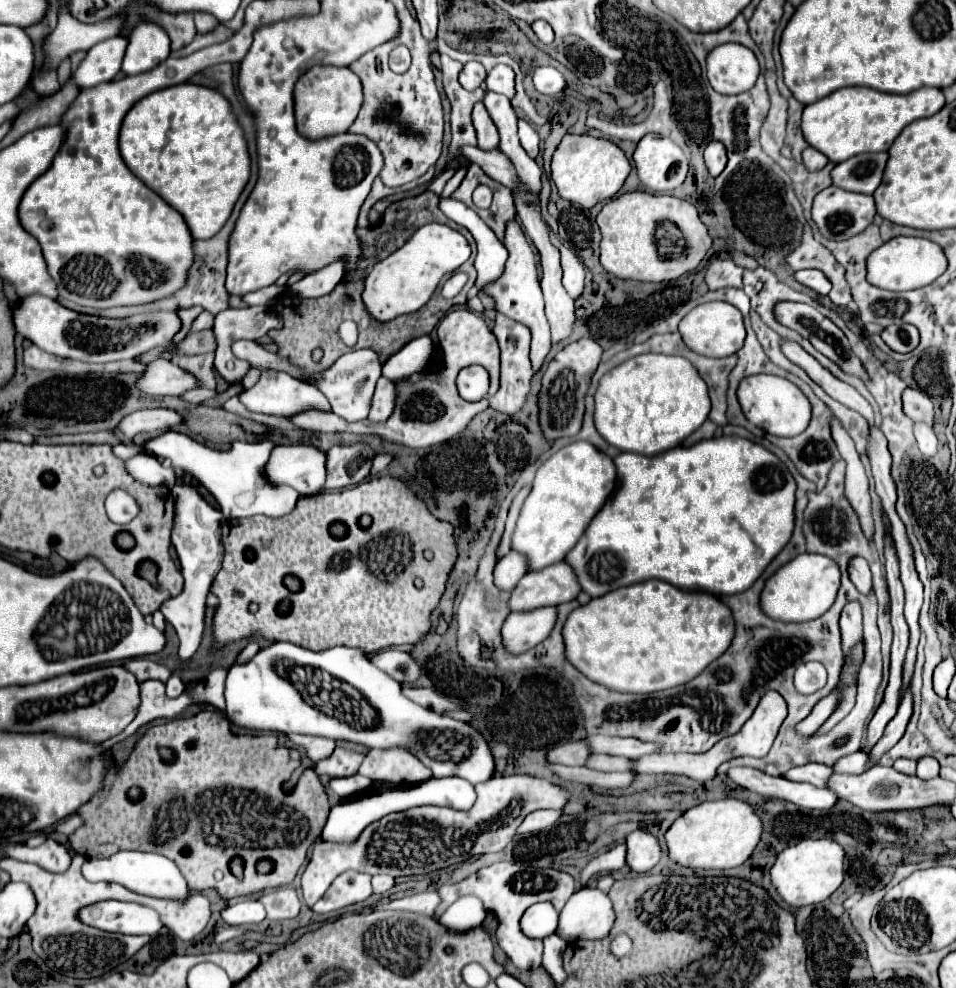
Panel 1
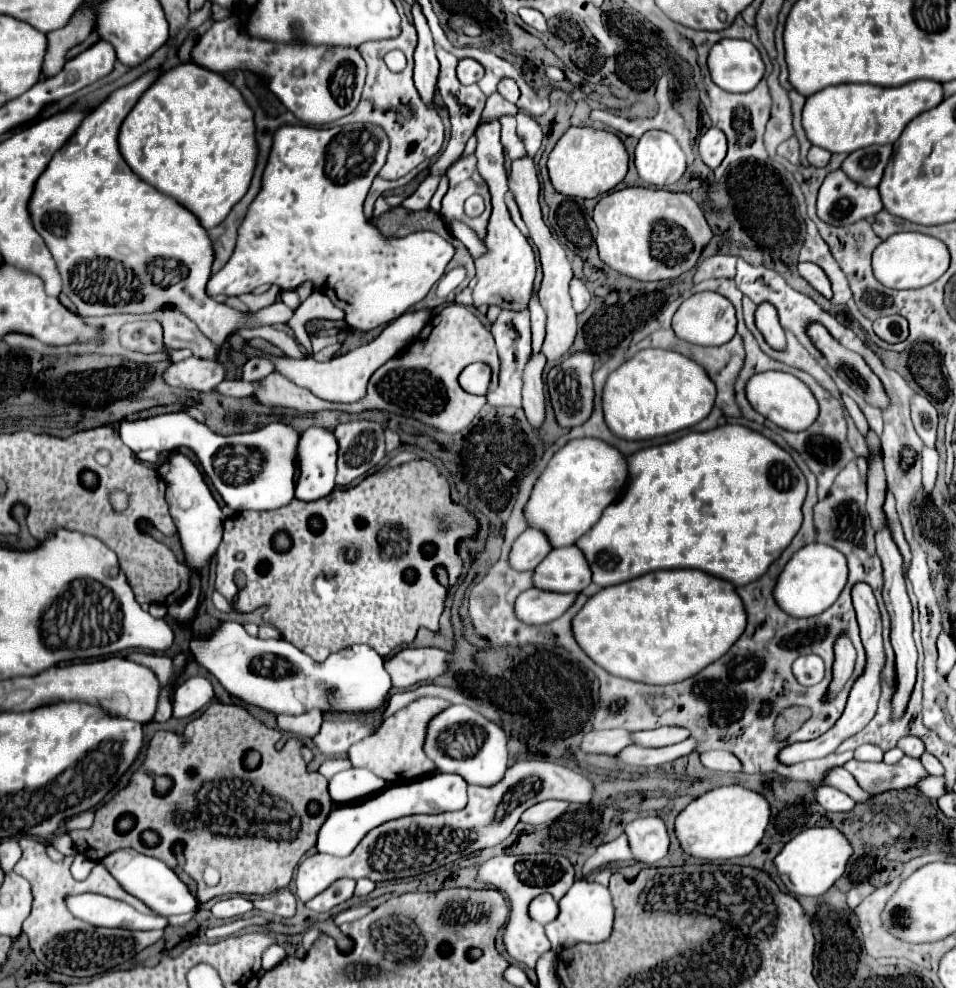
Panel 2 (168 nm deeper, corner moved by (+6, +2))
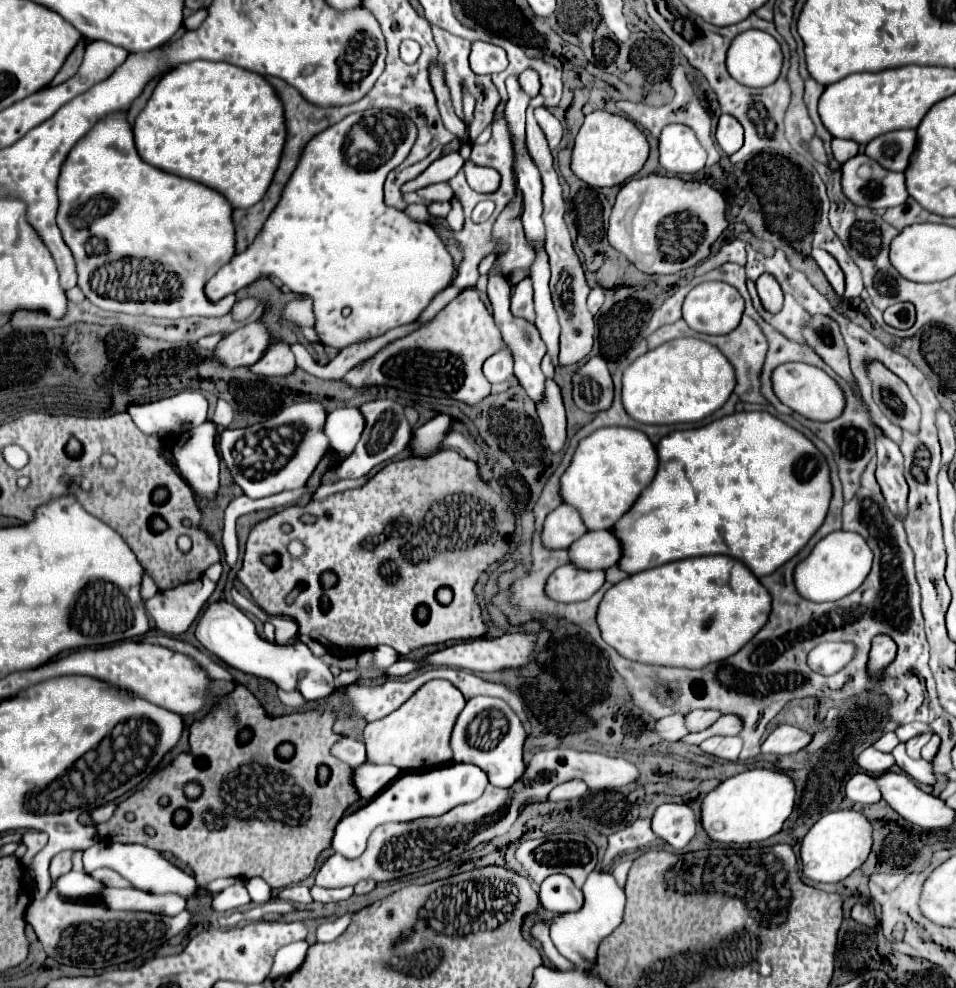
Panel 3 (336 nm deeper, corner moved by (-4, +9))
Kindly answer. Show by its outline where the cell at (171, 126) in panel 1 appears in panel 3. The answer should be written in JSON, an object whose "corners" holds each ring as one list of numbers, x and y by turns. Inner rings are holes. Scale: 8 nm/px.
{"corners":[[194,60,172,68,158,86,134,122,134,142,140,158,168,174,196,180,226,196,234,208,256,204,280,160,284,144,284,110,274,88,260,76,228,62]]}

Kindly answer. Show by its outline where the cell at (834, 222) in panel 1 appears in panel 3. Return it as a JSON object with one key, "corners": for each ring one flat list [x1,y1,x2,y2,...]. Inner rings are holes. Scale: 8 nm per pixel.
{"corners":[[858,154,842,164,842,190,844,196,856,206,884,210,900,206,908,198,904,174,888,172,880,168,874,160,868,160,868,156,864,154],[862,164,870,164,872,168,868,178,858,176,858,168]]}

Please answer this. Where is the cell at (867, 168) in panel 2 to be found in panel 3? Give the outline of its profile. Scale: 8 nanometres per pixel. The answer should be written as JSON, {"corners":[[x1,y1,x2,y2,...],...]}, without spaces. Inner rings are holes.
{"corners":[[896,130,882,134,868,142,866,156,876,160,882,168,892,172,904,172,908,166,908,158,916,144,916,132,914,130]]}

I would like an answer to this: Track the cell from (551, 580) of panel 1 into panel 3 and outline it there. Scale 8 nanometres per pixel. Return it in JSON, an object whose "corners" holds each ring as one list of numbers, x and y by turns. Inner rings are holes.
{"corners":[[610,530,586,532,568,548,570,564,582,570,606,570,620,558,620,544]]}

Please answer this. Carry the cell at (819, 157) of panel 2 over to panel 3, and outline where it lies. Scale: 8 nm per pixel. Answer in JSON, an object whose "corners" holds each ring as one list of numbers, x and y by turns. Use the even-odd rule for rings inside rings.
{"corners":[[834,138,832,140,832,154,836,158,836,162,844,164,848,158,856,156,858,152,858,144,852,142,852,140,840,140,840,138]]}

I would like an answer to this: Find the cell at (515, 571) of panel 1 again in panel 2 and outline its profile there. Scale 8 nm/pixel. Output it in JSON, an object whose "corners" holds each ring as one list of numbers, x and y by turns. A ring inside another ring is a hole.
{"corners":[[528,527,512,545,510,551,510,565,518,571,528,571,538,567,542,559,552,551,550,541,546,539,544,531,536,527]]}

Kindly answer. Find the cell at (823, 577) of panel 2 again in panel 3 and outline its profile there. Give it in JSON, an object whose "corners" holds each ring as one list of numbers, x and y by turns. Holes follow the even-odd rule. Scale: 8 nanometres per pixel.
{"corners":[[832,532,826,538,822,538,812,552,798,562,794,568,794,584,796,590,802,598,812,600,812,602,830,602,830,600,840,600,854,592,864,578,868,576,872,566,872,552,866,544,866,540,860,534,854,532]]}

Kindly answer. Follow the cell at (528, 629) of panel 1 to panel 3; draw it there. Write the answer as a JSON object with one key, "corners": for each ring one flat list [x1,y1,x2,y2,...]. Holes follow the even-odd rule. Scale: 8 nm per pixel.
{"corners":[[572,564,556,568,546,580,544,592,550,600,560,604,572,604,588,600,604,584,604,570,584,572]]}

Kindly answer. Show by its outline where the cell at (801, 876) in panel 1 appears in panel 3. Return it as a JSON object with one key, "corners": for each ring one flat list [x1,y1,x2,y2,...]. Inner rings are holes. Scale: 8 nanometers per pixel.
{"corners":[[838,810,822,816,804,836,800,858,802,872,812,882,840,882,858,870,872,848,872,826,870,822,854,810]]}

